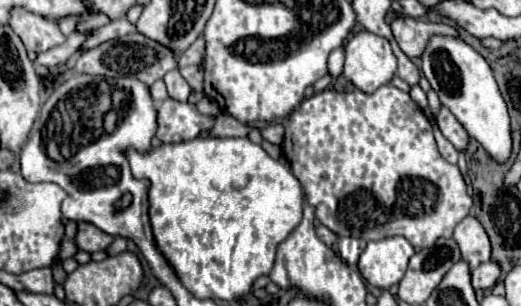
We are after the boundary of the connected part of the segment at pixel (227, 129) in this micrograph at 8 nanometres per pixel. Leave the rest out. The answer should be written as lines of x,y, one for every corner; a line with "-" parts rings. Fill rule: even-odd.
219,114
215,126
211,128
213,136
247,136
249,128
245,124
241,124
239,120
233,120
233,116
229,114

